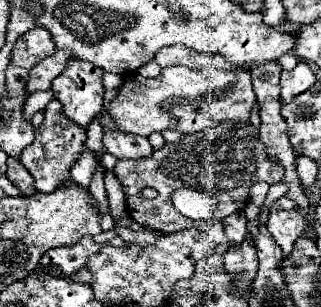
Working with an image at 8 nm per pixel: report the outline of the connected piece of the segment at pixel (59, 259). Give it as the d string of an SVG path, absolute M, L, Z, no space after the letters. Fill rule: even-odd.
M84 237L72 247L56 247L42 255L40 265L56 265L64 273L76 273L90 255L96 255L103 245L96 243L92 237Z

